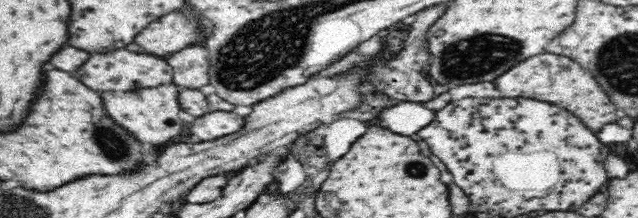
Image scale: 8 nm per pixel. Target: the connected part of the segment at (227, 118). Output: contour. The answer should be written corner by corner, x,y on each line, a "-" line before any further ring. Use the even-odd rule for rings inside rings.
211,111
196,117
194,123
187,125
186,132
194,135
196,141
212,141
218,137
236,133
242,129
242,116
227,111

